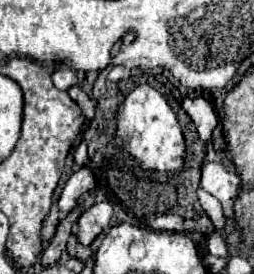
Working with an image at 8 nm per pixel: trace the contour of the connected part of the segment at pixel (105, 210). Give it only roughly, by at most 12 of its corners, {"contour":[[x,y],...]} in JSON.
{"contour":[[109,201],[79,217],[77,239],[91,245],[113,217]]}

